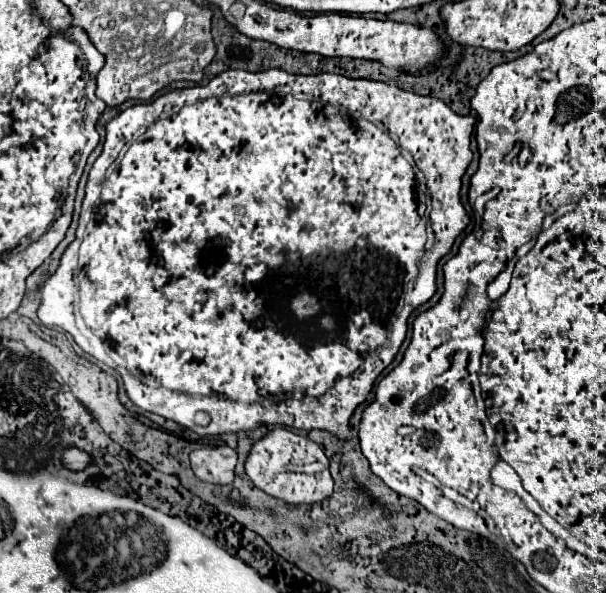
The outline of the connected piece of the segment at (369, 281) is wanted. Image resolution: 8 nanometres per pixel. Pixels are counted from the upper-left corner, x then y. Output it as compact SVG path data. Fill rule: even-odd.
M229 69L229 71L223 71L219 73L217 77L213 77L205 87L189 87L189 89L177 89L177 91L171 91L169 95L161 95L153 101L146 103L137 103L133 105L131 109L123 111L118 116L106 125L106 139L101 155L96 159L89 173L87 179L87 187L85 187L85 199L83 199L83 211L81 211L81 217L79 217L79 235L77 239L69 245L69 249L63 253L63 261L61 261L61 267L59 271L49 277L43 285L41 285L41 307L39 307L39 319L43 323L51 323L51 325L57 325L57 321L65 321L65 317L69 317L69 313L73 313L73 317L77 317L77 325L73 325L73 329L81 329L81 333L89 333L89 337L73 337L77 341L77 345L85 351L85 353L91 353L95 359L103 361L105 365L113 367L123 383L125 383L125 389L127 389L127 395L129 399L141 407L143 411L149 411L149 413L157 413L165 419L171 419L187 429L193 429L195 433L199 435L217 435L217 433L235 433L235 431L245 431L245 429L253 429L253 427L259 427L259 425L285 425L285 427L293 427L293 429L305 429L305 431L311 431L311 429L325 429L325 431L331 431L333 435L337 435L339 439L345 439L349 435L349 419L353 415L353 411L367 401L371 389L373 389L373 383L375 379L381 375L381 371L395 359L403 339L405 339L405 333L407 333L407 319L411 315L413 309L417 309L419 305L427 303L433 293L435 293L435 269L437 269L437 263L443 255L449 253L453 241L457 239L457 235L463 233L463 229L467 227L469 223L469 217L461 205L461 197L459 197L459 191L461 191L461 179L457 179L457 169L455 171L449 171L449 157L447 157L447 151L451 151L451 159L455 159L455 163L461 163L457 165L461 169L461 175L463 171L467 169L467 165L471 163L471 149L469 149L469 143L471 143L471 133L473 133L473 125L475 125L475 119L473 117L463 117L463 115L457 115L453 113L441 99L435 99L435 97L423 97L423 95L417 95L417 93L411 93L411 91L405 91L397 85L387 85L387 83L381 83L381 81L369 81L369 79L347 79L343 75L335 75L335 73L321 73L321 75L311 75L311 77L303 77L303 75L291 75L283 69L267 69L263 73L249 73L249 71L243 71L243 69ZM403 147L409 149L409 153L413 153L413 161L417 161L417 169L421 169L421 173L425 173L425 185L429 189L429 197L431 197L431 225L433 225L433 233L435 233L435 243L433 243L433 249L429 249L429 253L423 255L423 247L425 247L425 215L421 211L421 201L415 197L415 177L417 173L413 171L413 165L407 161L405 153L403 153ZM407 273L417 273L417 281L413 283L413 287L409 287L411 279ZM301 293L311 293L311 315L309 317L303 317L297 313L295 309L295 297L301 295ZM199 411L205 411L209 415L209 425L207 427L199 427L195 425L195 413Z

